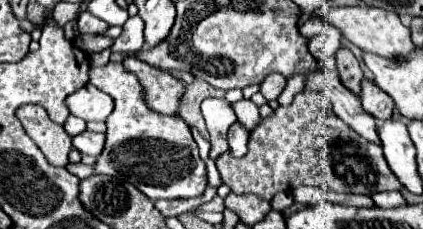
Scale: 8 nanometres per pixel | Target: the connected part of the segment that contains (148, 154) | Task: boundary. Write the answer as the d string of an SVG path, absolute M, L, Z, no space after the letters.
M107 63L103 67L91 67L89 83L93 83L97 89L109 93L115 101L115 109L107 117L107 143L95 163L95 173L121 177L121 179L133 183L139 191L143 191L153 201L157 201L157 199L189 199L189 197L199 197L205 191L205 187L207 187L205 163L199 157L199 149L191 135L191 129L187 127L187 123L181 117L151 113L145 107L145 101L139 93L141 85L139 85L137 77L129 71L125 71L121 63Z

